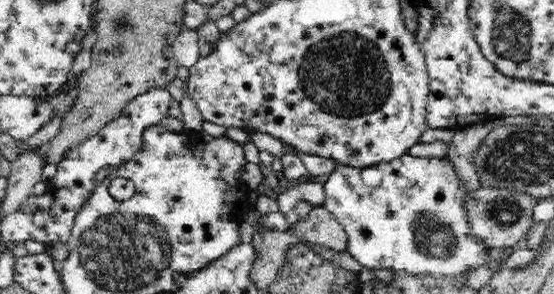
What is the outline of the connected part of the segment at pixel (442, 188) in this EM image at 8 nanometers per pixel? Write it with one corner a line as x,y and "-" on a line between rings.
408,154
395,158
393,161
384,161
378,164
368,165
367,167
356,168
352,165
338,165
331,174
328,174
327,182
324,182
324,200
322,206
326,207
336,220
344,227
349,238
349,254
353,256
364,267
385,267
396,270
407,270
408,272
434,272
450,273
462,272
464,268
475,269
477,266
489,266
494,272
503,267
503,256
505,251
482,249
482,245
476,243
474,235
470,233
466,217
464,217
464,207
462,207
462,194
466,190
454,176
453,167
446,165
444,161
438,161
436,158
425,159
424,157
411,157

